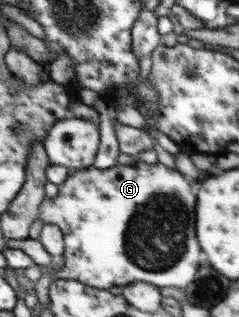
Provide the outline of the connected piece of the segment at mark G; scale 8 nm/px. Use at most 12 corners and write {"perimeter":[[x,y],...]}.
{"perimeter":[[176,169],[70,172],[39,219],[53,274],[188,286],[206,254]]}

